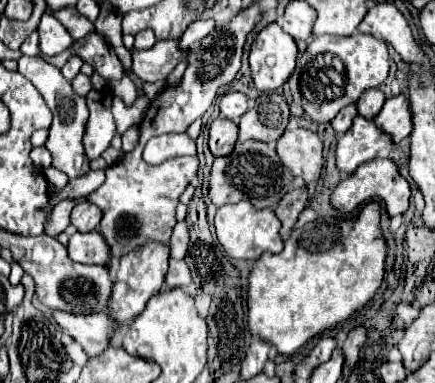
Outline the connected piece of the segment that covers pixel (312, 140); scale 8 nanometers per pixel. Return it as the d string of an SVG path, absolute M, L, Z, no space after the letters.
M308 129L286 131L276 141L276 153L280 157L280 163L292 173L292 177L300 177L306 187L320 179L324 159L322 141L316 133Z

